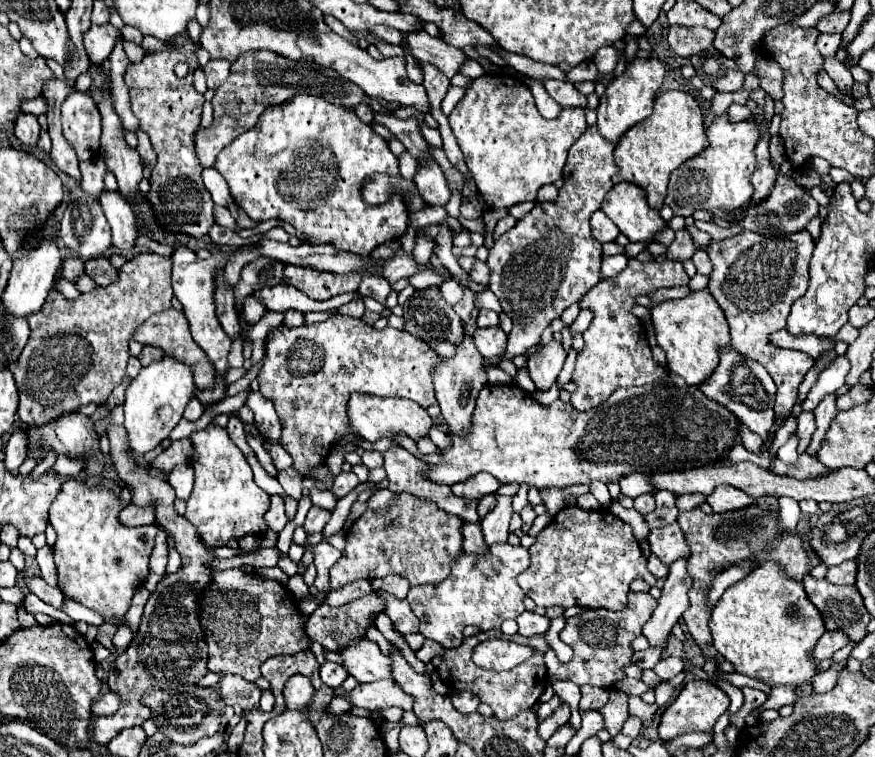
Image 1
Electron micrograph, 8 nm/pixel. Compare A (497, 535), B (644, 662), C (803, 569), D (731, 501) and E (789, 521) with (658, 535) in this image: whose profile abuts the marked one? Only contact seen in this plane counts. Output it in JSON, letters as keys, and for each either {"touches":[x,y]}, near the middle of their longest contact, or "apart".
{"A":"apart","B":"apart","C":{"touches":[684,538]},"D":"apart","E":"apart"}

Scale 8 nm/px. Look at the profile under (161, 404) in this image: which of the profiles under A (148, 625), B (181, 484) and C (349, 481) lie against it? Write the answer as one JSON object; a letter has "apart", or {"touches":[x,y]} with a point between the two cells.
{"A":{"touches":[127,444]},"B":"apart","C":"apart"}

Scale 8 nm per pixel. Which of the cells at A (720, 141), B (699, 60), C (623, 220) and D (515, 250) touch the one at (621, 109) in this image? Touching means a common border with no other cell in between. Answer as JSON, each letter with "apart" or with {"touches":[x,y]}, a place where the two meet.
{"A":"apart","B":"apart","C":"apart","D":{"touches":[602,136]}}

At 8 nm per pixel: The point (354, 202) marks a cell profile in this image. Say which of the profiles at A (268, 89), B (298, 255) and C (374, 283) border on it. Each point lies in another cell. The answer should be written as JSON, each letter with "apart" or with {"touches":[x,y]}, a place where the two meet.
{"A":{"touches":[279,105]},"B":{"touches":[336,247]},"C":"apart"}

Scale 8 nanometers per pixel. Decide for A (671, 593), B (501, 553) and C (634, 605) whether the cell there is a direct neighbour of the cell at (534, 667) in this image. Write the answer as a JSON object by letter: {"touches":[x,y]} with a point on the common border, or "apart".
{"A":"apart","B":{"touches":[455,646]},"C":{"touches":[545,666]}}

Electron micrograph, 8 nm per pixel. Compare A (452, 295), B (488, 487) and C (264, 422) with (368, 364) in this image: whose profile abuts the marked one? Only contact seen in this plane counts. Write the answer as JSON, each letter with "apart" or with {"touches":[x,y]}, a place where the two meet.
{"A":"apart","B":"apart","C":{"touches":[275,411]}}

